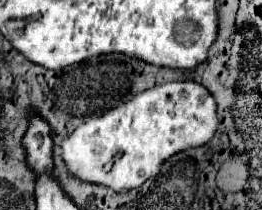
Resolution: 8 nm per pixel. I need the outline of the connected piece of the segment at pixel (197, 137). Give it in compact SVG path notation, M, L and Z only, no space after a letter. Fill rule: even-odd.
M183 81L183 83L163 83L159 87L147 89L139 95L135 95L131 101L113 107L111 111L105 111L101 117L89 119L81 123L63 143L61 143L61 157L67 165L67 171L85 183L95 183L101 187L107 187L115 193L139 189L147 179L153 179L161 173L163 163L191 147L203 147L207 145L215 131L217 131L219 119L217 119L217 105L213 95L199 83ZM113 161L111 167L107 163Z

